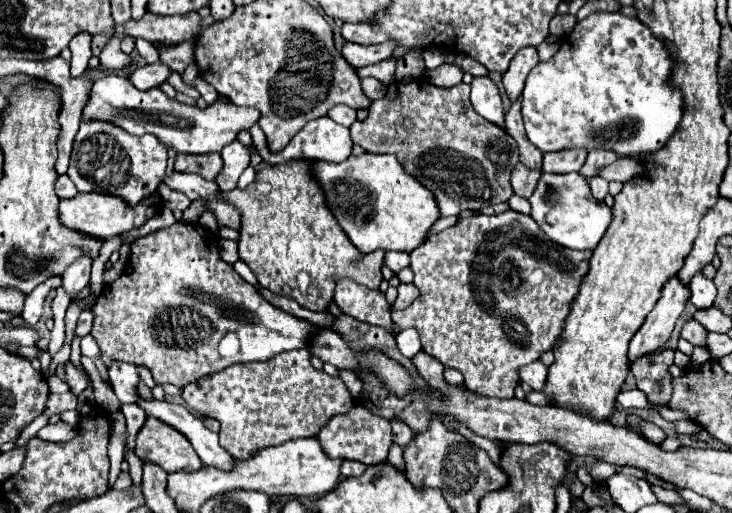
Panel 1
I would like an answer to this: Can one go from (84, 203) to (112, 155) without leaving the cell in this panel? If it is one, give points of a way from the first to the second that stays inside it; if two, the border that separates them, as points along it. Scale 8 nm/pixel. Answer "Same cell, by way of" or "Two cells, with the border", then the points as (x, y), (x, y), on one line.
Two cells, with the border (78, 193), (96, 192), (118, 196), (130, 207), (135, 207), (145, 198), (158, 193)

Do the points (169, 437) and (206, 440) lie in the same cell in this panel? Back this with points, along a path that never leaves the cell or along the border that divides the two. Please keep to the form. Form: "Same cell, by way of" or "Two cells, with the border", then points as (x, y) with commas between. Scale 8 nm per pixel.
Two cells, with the border (148, 416), (159, 418), (165, 424), (181, 432), (191, 443), (191, 446), (195, 449), (197, 456), (199, 456), (204, 465)

